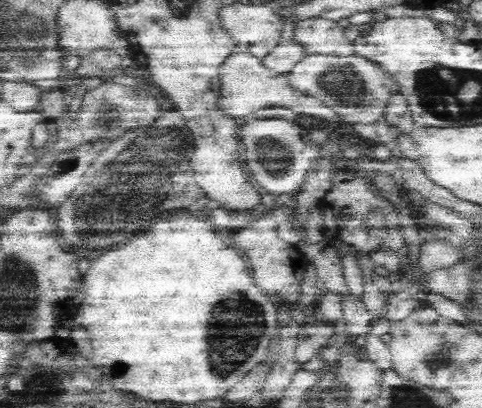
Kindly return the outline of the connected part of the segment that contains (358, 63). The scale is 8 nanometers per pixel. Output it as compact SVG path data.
M306 55L287 75L289 86L311 97L322 99L327 106L339 111L347 122L376 121L384 115L387 95L397 84L380 66L368 63L358 55L336 57L329 55Z

